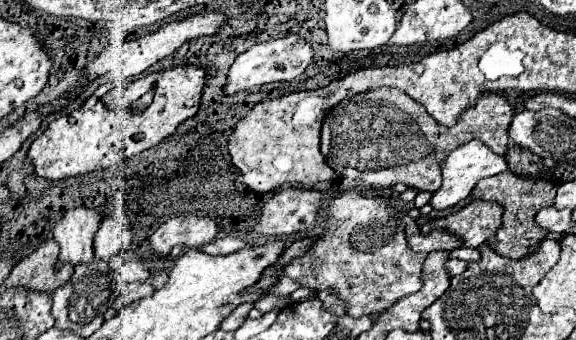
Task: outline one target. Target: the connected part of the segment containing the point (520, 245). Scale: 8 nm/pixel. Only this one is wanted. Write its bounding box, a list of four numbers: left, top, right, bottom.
[471,170,557,260]

